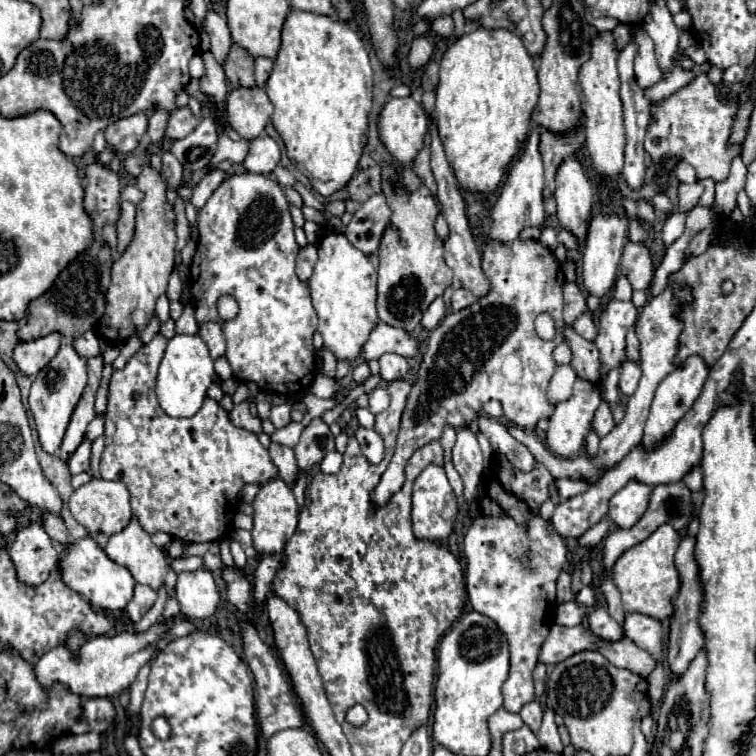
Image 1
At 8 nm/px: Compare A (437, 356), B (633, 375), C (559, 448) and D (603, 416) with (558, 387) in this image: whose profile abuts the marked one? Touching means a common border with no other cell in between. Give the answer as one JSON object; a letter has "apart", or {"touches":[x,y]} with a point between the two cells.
{"A":{"touches":[548,387]},"B":"apart","C":{"touches":[571,393]},"D":"apart"}

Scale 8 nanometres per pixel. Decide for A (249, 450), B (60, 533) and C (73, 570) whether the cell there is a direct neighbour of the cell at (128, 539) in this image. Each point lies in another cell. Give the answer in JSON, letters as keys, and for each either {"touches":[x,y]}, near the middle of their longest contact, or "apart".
{"A":{"touches":[140,525]},"B":"apart","C":{"touches":[120,564]}}

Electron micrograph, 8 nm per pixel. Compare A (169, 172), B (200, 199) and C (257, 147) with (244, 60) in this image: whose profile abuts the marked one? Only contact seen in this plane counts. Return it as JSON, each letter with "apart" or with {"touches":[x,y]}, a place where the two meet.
{"A":"apart","B":"apart","C":"apart"}

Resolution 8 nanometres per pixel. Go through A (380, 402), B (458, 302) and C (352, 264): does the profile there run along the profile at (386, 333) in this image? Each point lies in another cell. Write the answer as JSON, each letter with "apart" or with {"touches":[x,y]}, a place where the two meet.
{"A":"apart","B":"apart","C":{"touches":[366,340]}}

